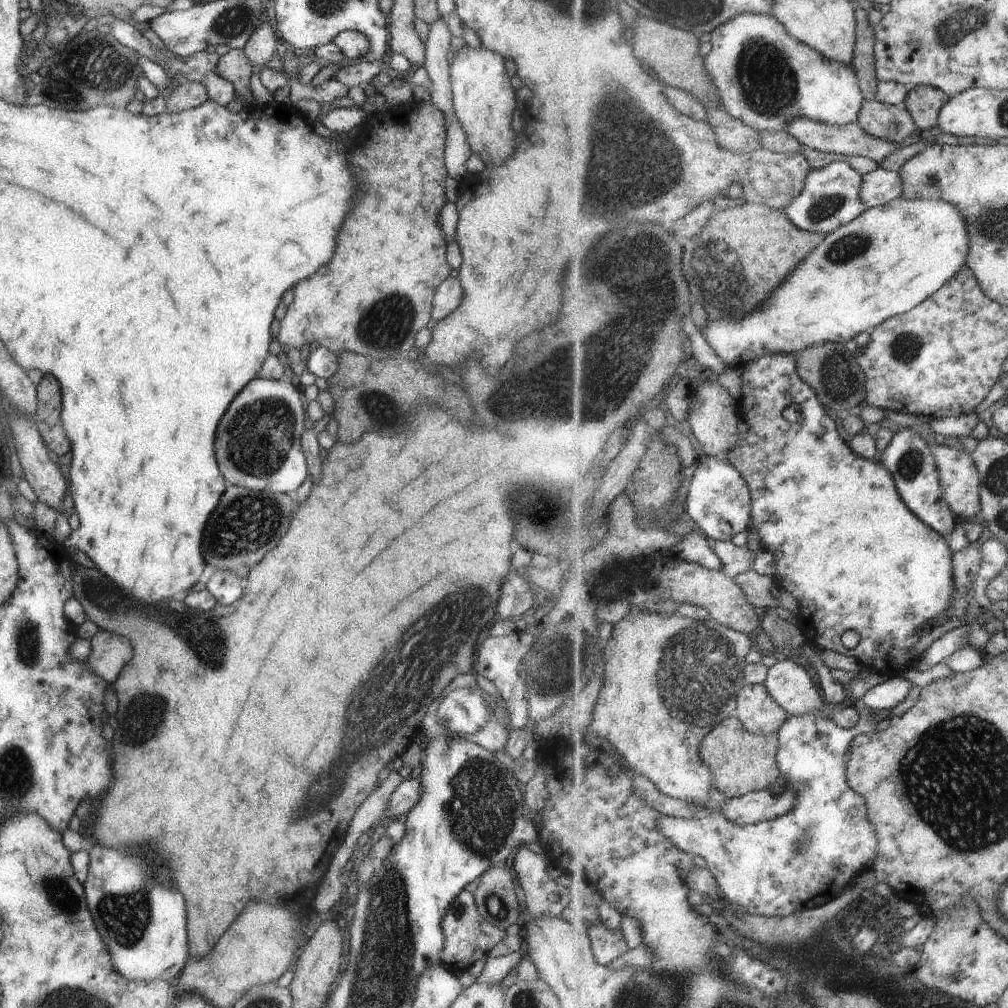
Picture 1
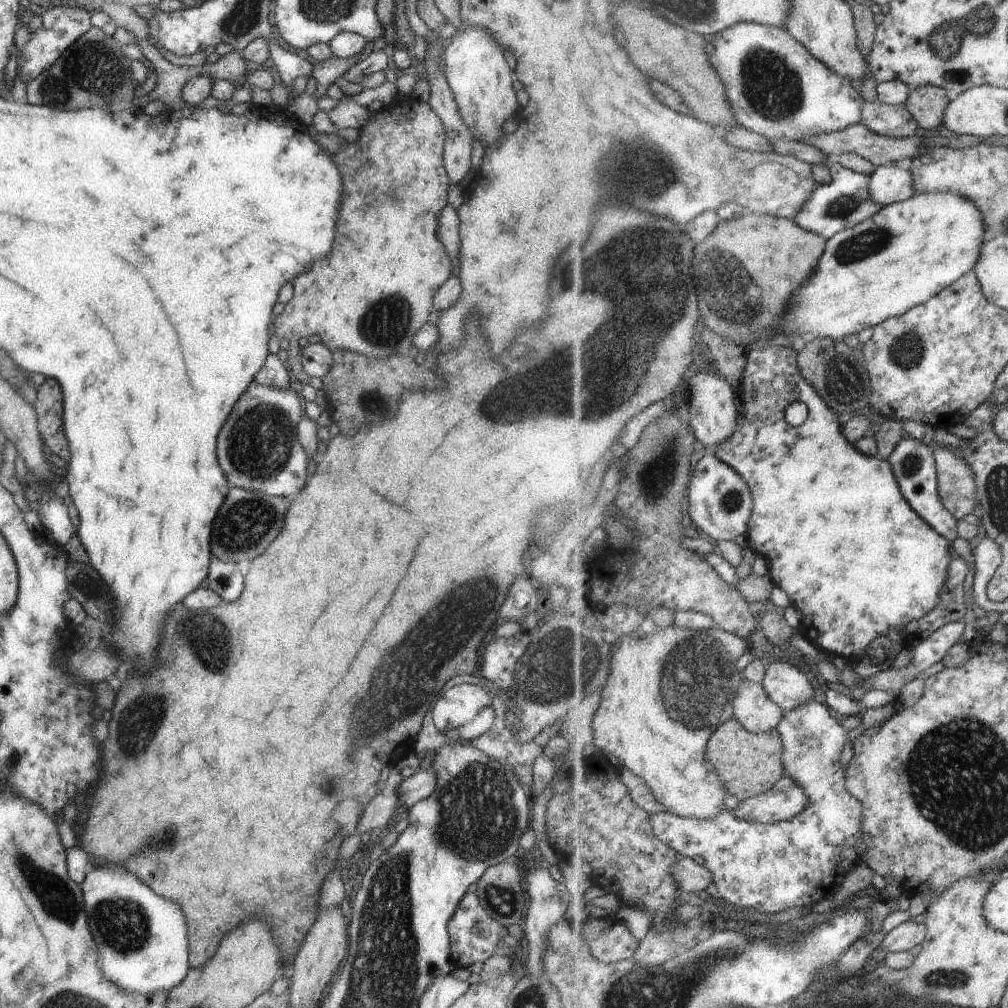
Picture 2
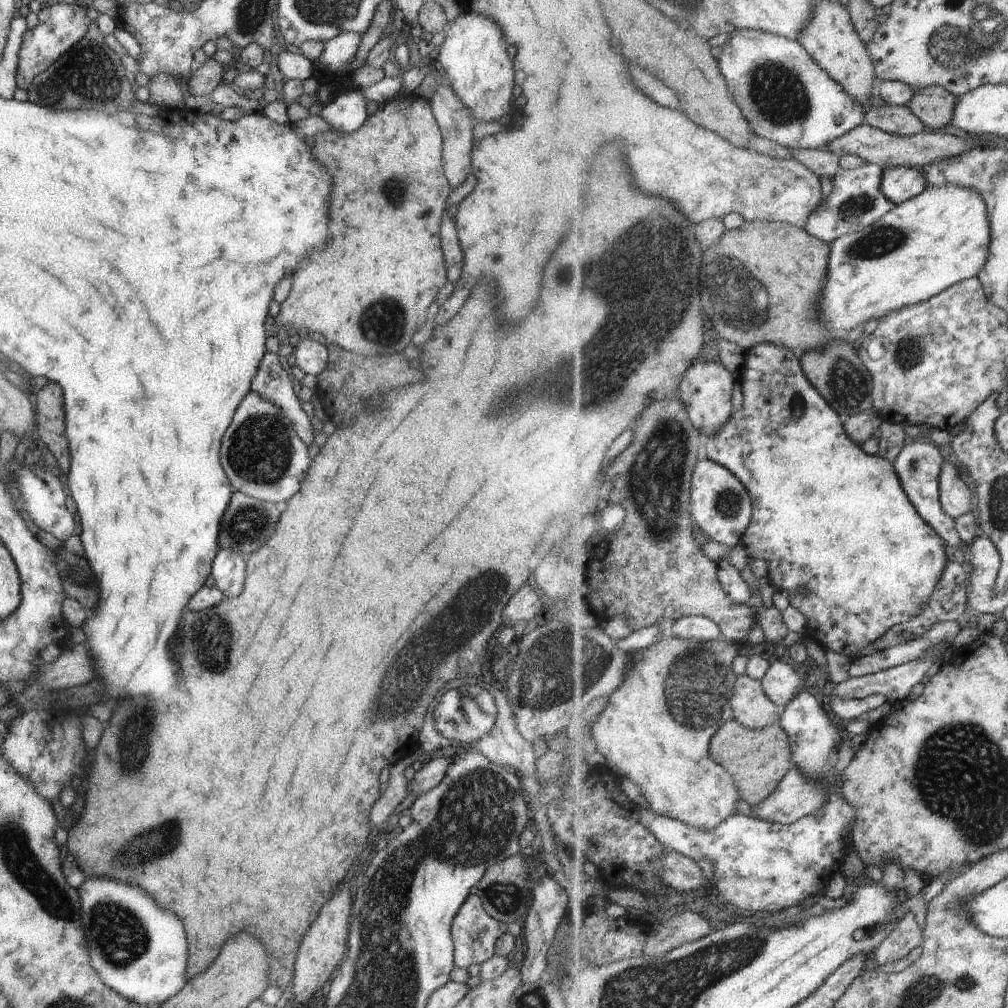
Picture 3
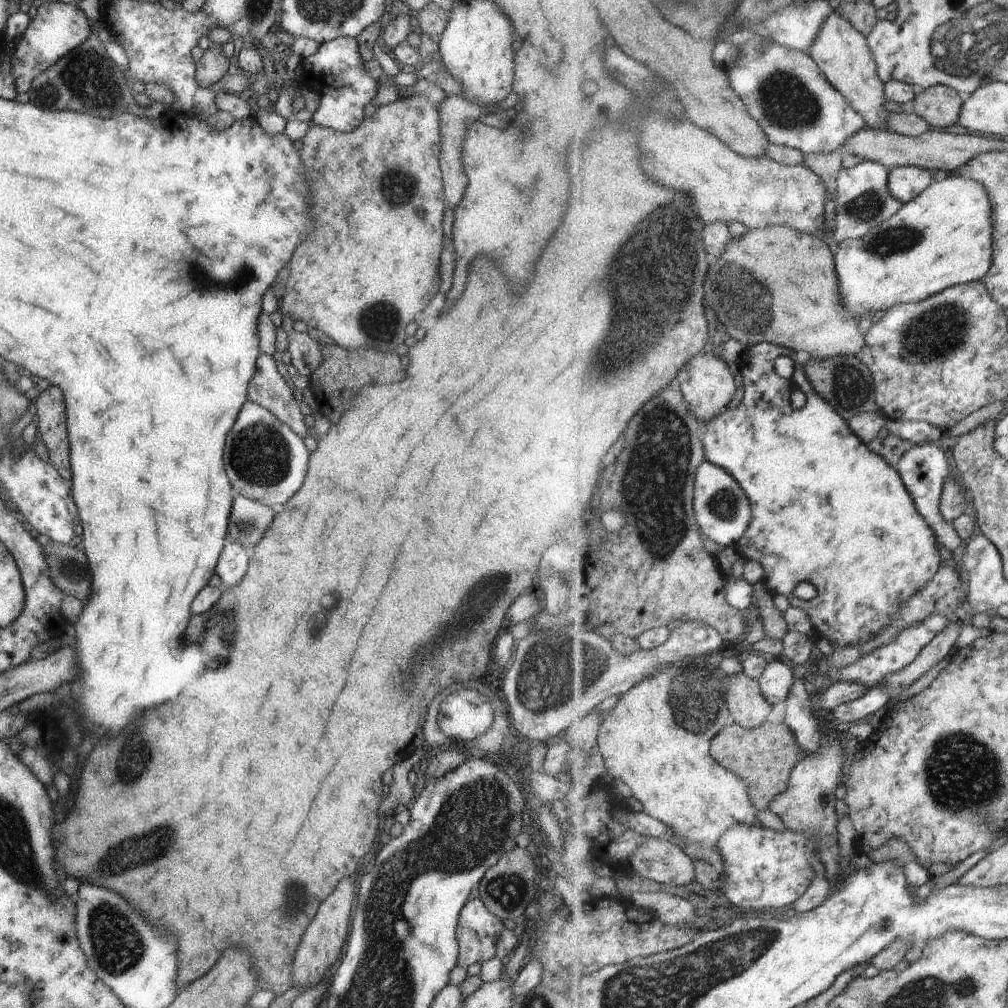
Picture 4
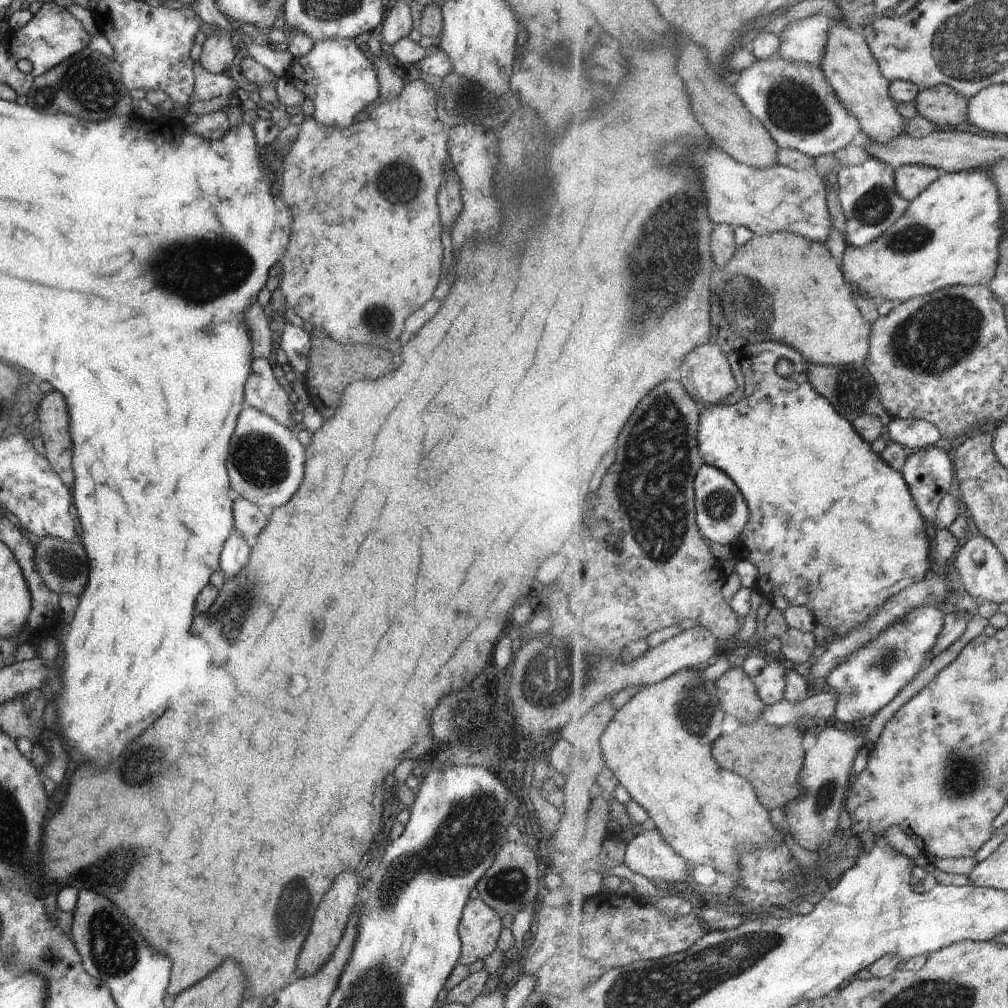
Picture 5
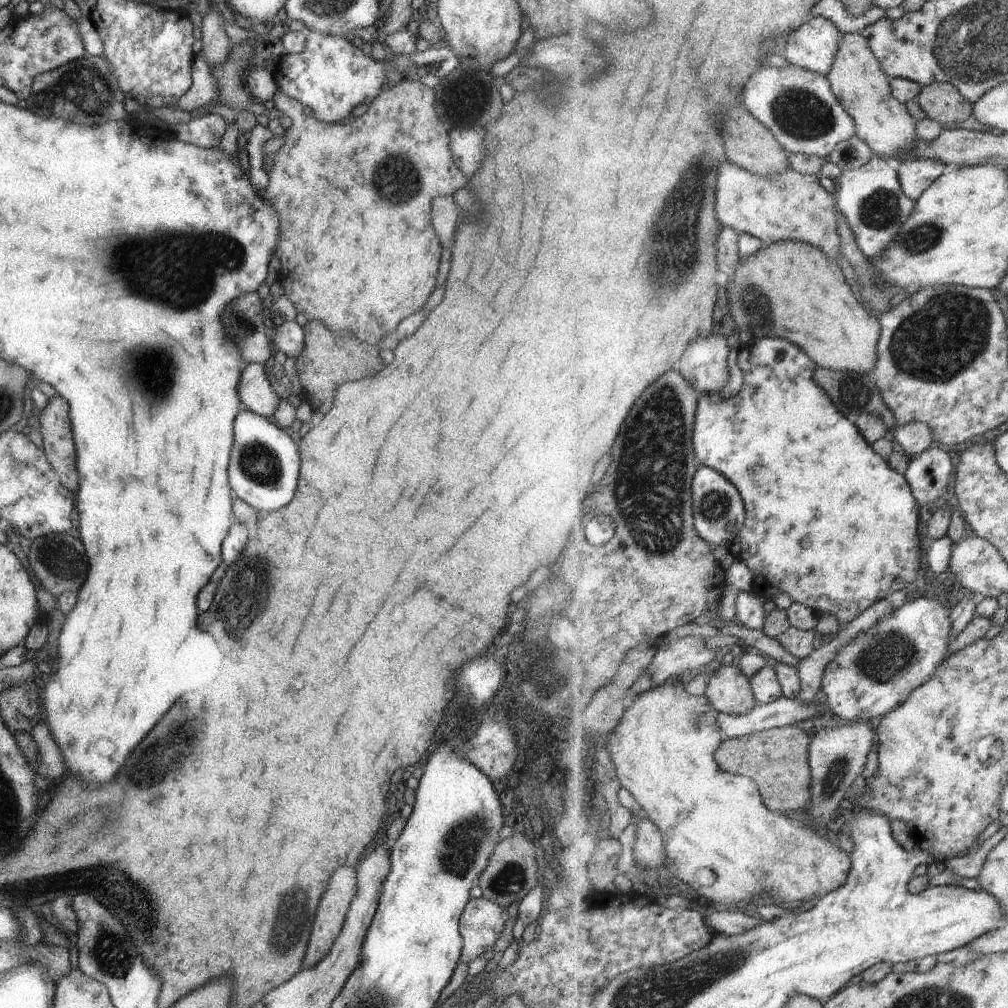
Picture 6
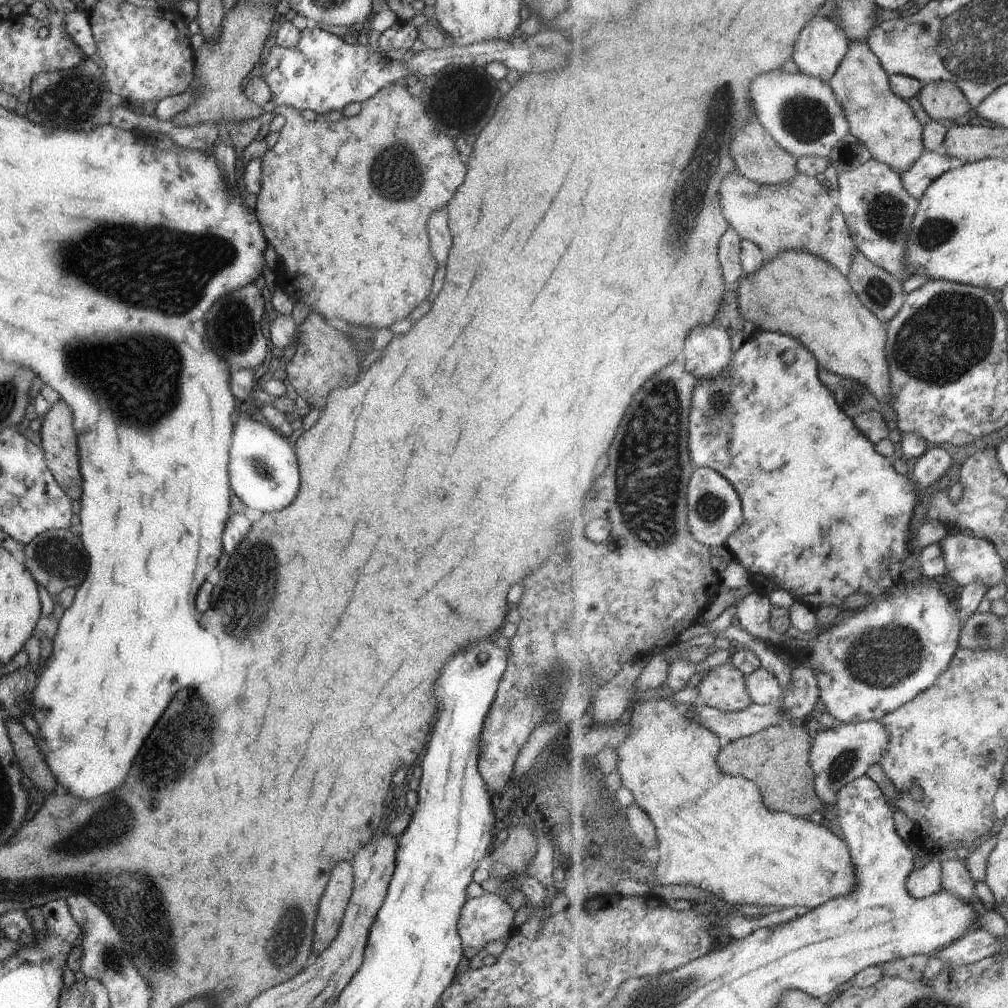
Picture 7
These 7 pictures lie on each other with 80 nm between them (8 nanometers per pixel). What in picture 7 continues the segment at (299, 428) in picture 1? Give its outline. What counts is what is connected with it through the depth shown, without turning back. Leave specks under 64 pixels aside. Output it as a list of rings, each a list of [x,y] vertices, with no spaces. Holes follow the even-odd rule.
[[[242,407],[237,410],[239,418],[233,426],[231,434],[231,450],[229,450],[229,486],[232,494],[246,508],[259,512],[275,512],[283,506],[291,504],[295,496],[299,476],[297,476],[297,460],[294,447],[287,442],[287,437],[276,430],[267,428],[257,420],[250,418],[249,413]]]

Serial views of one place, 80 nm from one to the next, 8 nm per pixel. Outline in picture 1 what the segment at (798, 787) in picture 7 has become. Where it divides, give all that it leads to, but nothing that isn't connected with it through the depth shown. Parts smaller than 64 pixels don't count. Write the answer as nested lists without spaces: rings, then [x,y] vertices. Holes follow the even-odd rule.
[[[735,717],[721,722],[705,738],[700,753],[709,764],[711,783],[715,789],[731,799],[771,788],[779,781],[782,777],[777,759],[779,748],[780,739],[777,733],[758,736],[744,730],[742,723]]]

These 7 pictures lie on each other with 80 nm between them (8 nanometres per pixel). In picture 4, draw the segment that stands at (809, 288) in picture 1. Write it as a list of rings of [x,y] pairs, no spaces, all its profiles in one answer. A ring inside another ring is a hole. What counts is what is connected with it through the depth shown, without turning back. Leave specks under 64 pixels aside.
[[[956,174],[935,181],[869,236],[841,242],[834,248],[847,310],[860,319],[899,304],[922,302],[951,287],[982,281],[994,265],[994,226],[994,204],[987,186]]]

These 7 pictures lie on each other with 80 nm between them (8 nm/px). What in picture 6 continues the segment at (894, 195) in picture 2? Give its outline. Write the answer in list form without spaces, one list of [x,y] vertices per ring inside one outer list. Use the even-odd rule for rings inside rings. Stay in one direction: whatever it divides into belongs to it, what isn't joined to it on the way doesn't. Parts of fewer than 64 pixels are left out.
[[[917,158],[896,163],[899,181],[909,198],[919,200],[943,174],[959,170],[957,164],[943,164],[937,158]]]

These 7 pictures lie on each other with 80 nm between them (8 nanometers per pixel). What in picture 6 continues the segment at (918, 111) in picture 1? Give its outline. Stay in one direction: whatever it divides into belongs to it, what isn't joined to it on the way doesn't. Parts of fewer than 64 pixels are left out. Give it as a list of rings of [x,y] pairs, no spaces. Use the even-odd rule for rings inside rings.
[[[950,83],[925,86],[917,101],[925,116],[946,127],[951,127],[953,122],[967,122],[974,114],[973,104]]]

